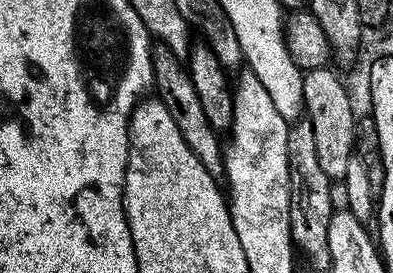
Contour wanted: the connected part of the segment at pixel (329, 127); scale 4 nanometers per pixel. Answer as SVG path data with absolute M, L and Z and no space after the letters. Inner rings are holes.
M325 65L307 72L304 75L302 93L306 117L314 129L315 148L318 162L326 177L332 181L342 181L346 177L346 169L350 169L350 161L354 157L355 127L358 116L352 112L352 99L344 88L344 83Z

